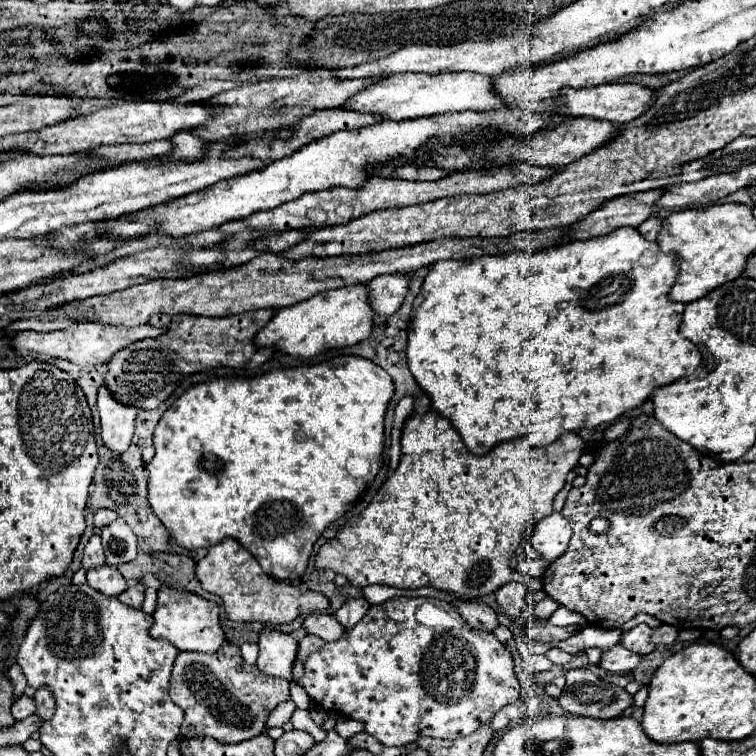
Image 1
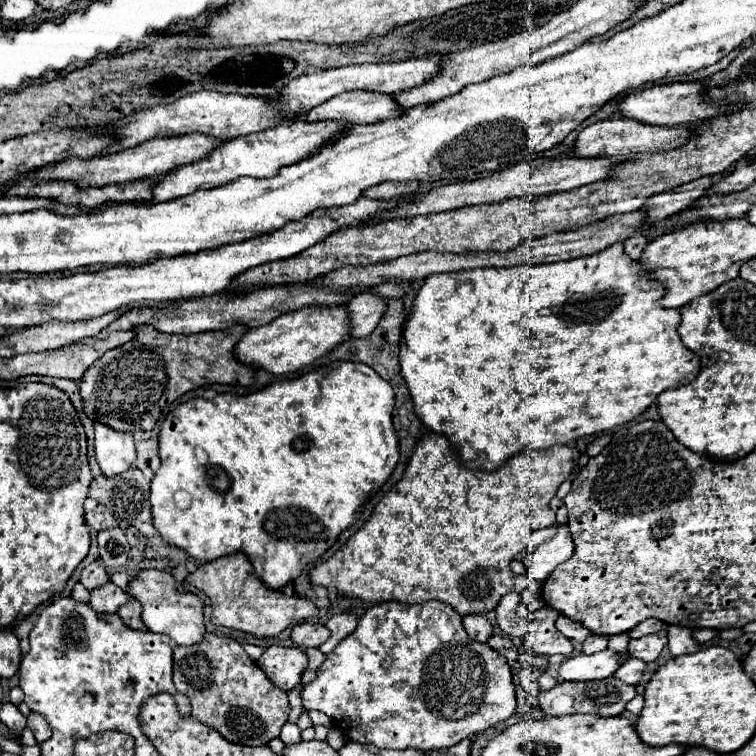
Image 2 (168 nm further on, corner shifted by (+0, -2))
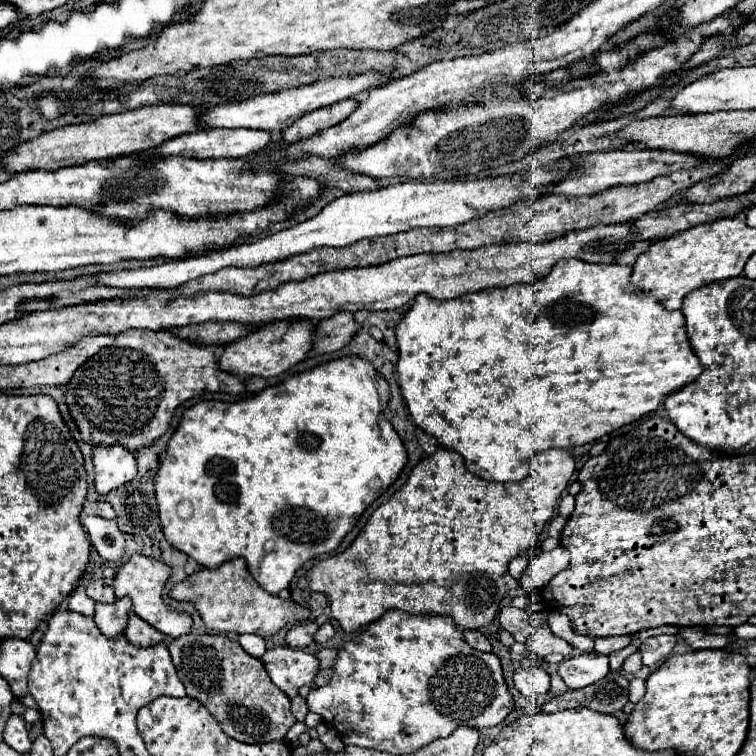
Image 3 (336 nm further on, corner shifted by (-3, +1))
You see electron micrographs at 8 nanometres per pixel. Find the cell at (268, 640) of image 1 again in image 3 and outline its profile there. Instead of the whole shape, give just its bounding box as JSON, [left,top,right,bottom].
[261,648,319,698]

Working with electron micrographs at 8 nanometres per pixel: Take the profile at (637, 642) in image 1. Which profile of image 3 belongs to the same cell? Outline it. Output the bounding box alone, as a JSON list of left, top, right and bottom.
[639,636,677,666]

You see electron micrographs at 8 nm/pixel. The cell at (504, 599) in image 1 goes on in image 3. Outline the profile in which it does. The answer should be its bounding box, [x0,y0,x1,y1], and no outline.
[499,606,535,642]

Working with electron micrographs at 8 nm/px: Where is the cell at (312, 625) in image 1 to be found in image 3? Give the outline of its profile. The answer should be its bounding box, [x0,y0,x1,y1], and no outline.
[287,622,317,648]

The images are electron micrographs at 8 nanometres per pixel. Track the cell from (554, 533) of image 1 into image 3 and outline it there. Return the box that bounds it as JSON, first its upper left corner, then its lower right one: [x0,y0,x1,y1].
[521,546,569,592]

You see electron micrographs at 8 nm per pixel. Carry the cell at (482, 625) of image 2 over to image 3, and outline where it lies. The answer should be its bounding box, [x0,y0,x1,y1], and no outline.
[465,630,491,652]

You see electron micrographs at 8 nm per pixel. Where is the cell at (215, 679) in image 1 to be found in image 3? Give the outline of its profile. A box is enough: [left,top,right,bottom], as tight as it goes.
[169,634,295,744]

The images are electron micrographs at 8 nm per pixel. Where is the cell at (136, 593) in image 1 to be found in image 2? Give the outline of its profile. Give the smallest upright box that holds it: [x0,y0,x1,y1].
[118,599,146,631]

